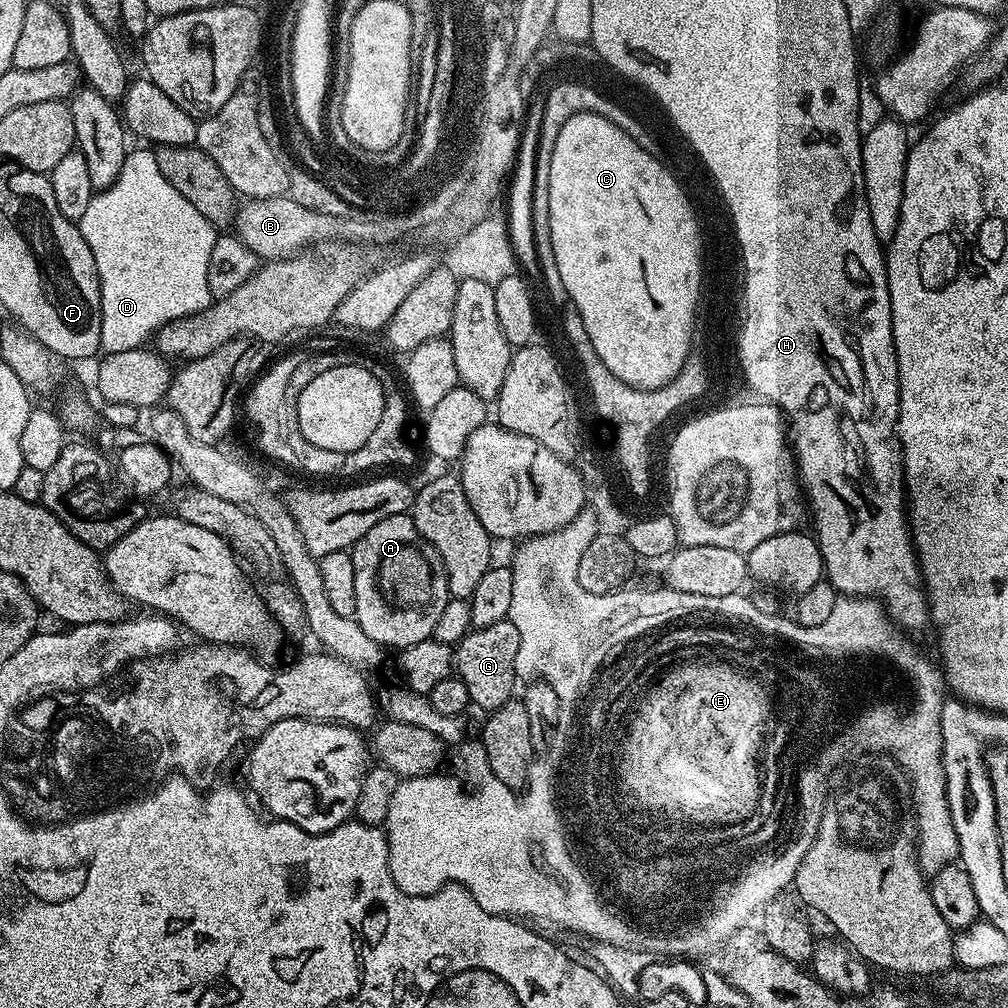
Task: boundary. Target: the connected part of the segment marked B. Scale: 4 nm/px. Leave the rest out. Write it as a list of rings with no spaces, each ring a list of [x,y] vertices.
[[[287,194],[278,198],[261,200],[245,199],[234,212],[235,235],[239,236],[251,252],[261,261],[287,260],[299,253],[303,244],[308,244],[316,236],[318,217],[306,206],[298,206]]]

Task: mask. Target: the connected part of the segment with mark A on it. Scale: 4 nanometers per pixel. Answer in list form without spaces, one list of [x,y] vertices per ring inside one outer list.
[[[408,514],[382,518],[351,549],[354,562],[354,619],[385,649],[405,650],[431,637],[448,601],[448,579],[438,550],[420,539]]]

